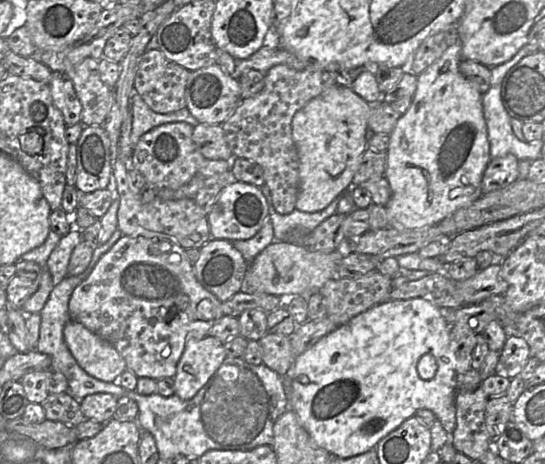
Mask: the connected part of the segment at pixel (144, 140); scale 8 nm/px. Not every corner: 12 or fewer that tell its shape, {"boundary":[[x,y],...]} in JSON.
{"boundary":[[194,127],[144,133],[130,166],[147,185],[178,189],[206,159]]}

